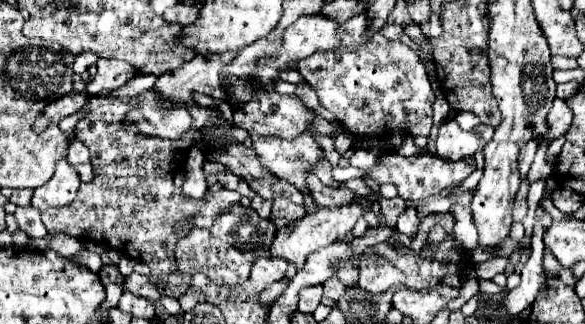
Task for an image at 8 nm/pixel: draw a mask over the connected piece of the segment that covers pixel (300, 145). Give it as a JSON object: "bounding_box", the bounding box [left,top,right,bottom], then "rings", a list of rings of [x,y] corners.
{"bounding_box":[252,132,324,212],"rings":[[[302,132],[298,138],[294,140],[280,140],[280,138],[252,138],[254,142],[254,150],[262,162],[264,168],[268,168],[274,176],[278,178],[292,178],[294,180],[294,186],[300,188],[304,192],[304,206],[306,206],[306,212],[314,212],[316,208],[316,202],[310,194],[310,188],[306,184],[306,178],[308,178],[308,172],[310,168],[314,168],[320,160],[324,160],[324,150],[322,146],[314,140],[314,136],[310,132]]]}

